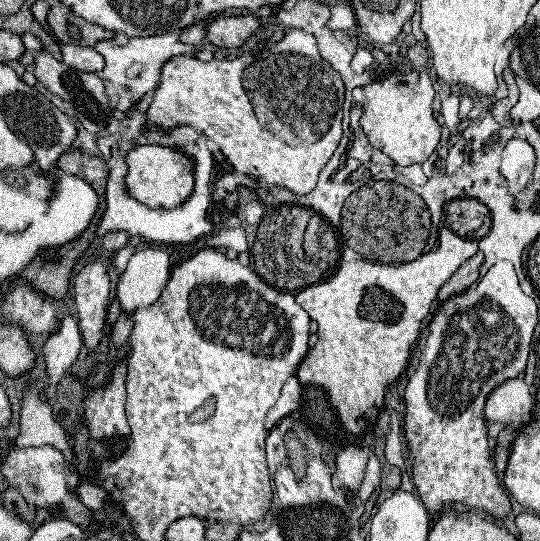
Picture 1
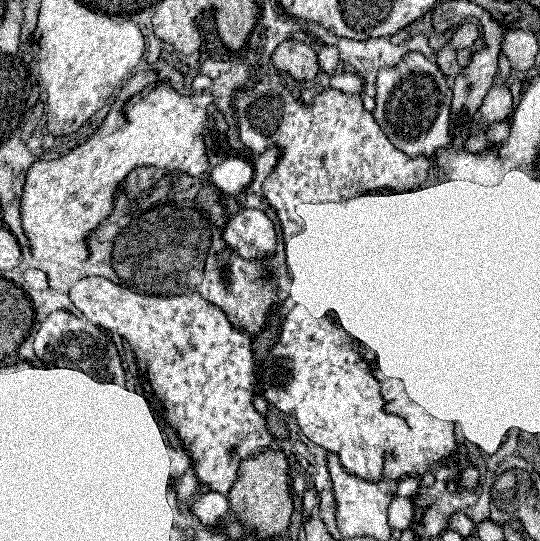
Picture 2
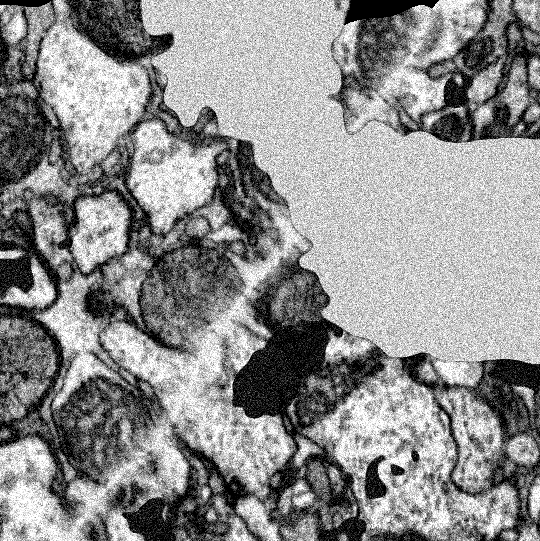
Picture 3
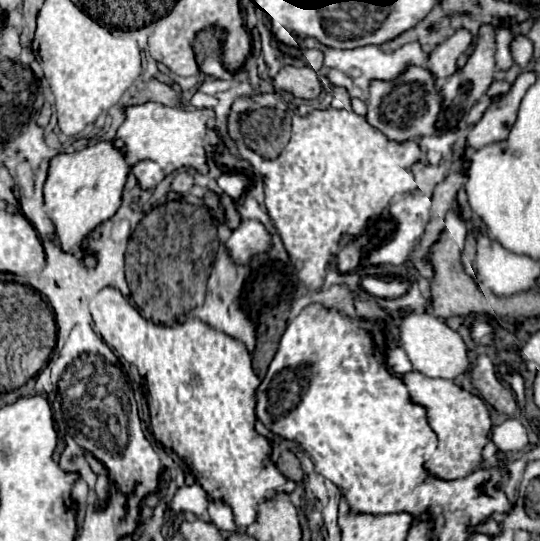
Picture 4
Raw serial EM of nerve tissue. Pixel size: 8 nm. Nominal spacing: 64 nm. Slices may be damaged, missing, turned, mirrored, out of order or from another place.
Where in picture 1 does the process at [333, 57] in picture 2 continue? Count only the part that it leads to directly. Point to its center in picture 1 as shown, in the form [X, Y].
[193, 35]

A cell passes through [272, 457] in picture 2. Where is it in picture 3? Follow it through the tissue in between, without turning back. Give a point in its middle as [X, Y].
[304, 535]

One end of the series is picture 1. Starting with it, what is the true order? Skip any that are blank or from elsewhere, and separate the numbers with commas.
1, 3, 4, 2

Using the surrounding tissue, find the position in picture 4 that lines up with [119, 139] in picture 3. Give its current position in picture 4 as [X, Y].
[108, 106]

